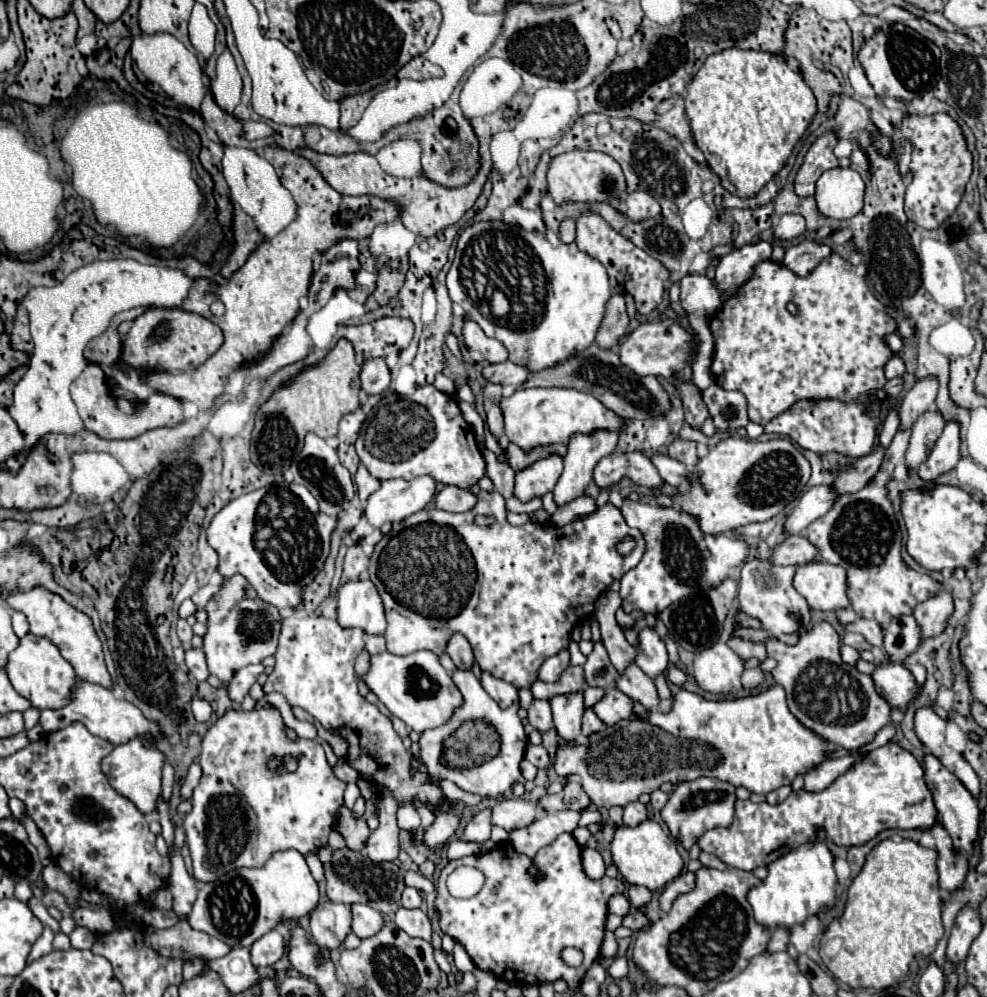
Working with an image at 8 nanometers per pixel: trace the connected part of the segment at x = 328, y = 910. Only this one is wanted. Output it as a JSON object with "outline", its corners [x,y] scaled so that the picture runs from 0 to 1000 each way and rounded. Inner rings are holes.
{"outline":[[[328,905],[314,915],[314,939],[326,953],[340,953],[357,935],[355,909]]]}

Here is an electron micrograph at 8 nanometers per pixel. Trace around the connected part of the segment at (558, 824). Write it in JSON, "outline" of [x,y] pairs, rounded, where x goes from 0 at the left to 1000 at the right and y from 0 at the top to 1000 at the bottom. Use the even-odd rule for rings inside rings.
{"outline":[[[584,812],[551,814],[541,826],[527,832],[519,832],[517,845],[525,855],[533,859],[541,859],[547,851],[561,845],[561,841],[565,841],[567,837],[582,835],[582,830],[586,828],[586,822],[588,822],[588,814]]]}

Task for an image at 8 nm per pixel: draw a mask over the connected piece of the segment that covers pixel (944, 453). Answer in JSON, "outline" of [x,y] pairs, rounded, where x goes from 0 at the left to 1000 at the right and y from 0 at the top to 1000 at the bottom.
{"outline":[[[960,423],[954,437],[948,441],[948,447],[944,449],[940,461],[930,467],[930,477],[936,483],[948,481],[952,475],[958,475],[969,469],[973,461],[973,437],[971,437],[971,425]]]}

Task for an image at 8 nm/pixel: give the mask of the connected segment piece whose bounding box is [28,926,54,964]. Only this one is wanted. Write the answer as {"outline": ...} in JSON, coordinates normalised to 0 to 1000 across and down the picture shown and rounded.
{"outline":[[[47,929],[47,931],[45,931],[45,937],[43,937],[43,939],[36,943],[36,947],[32,949],[28,967],[34,965],[36,961],[43,961],[43,957],[51,957],[51,953],[53,953],[53,941],[55,941],[55,935]]]}

